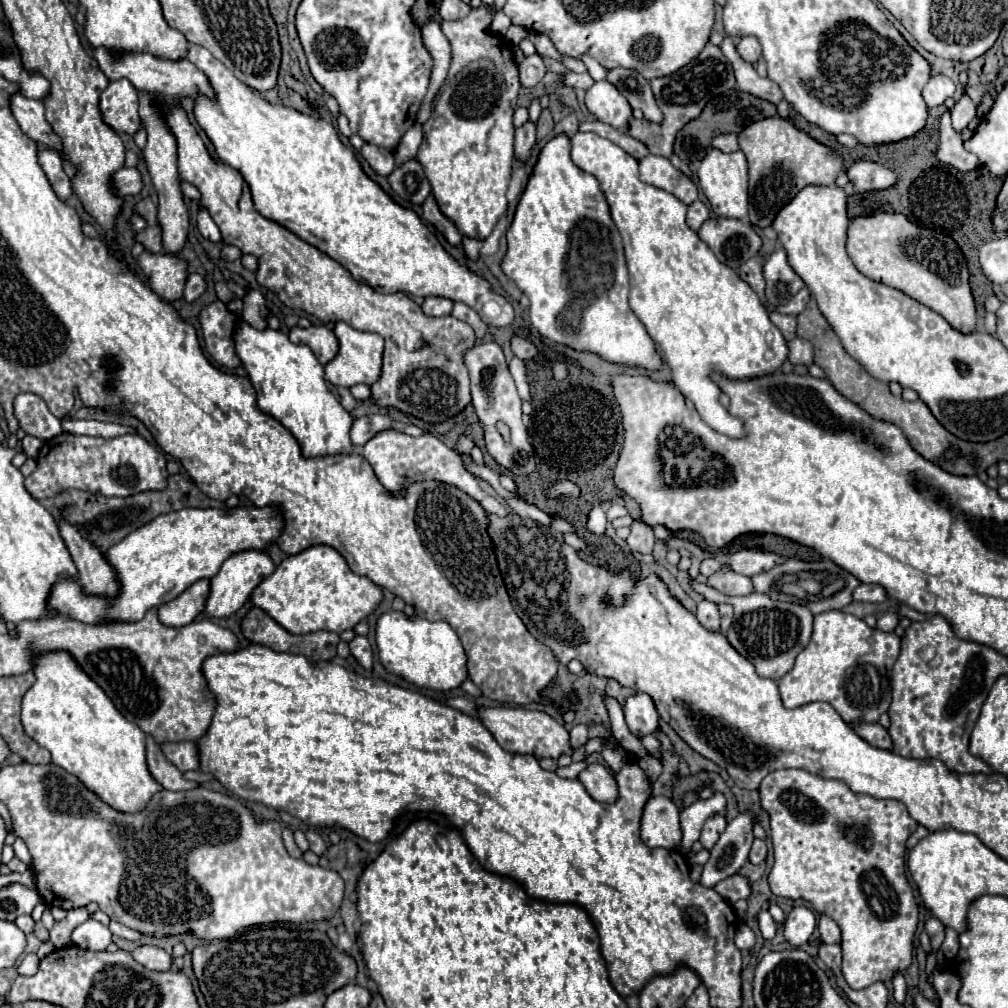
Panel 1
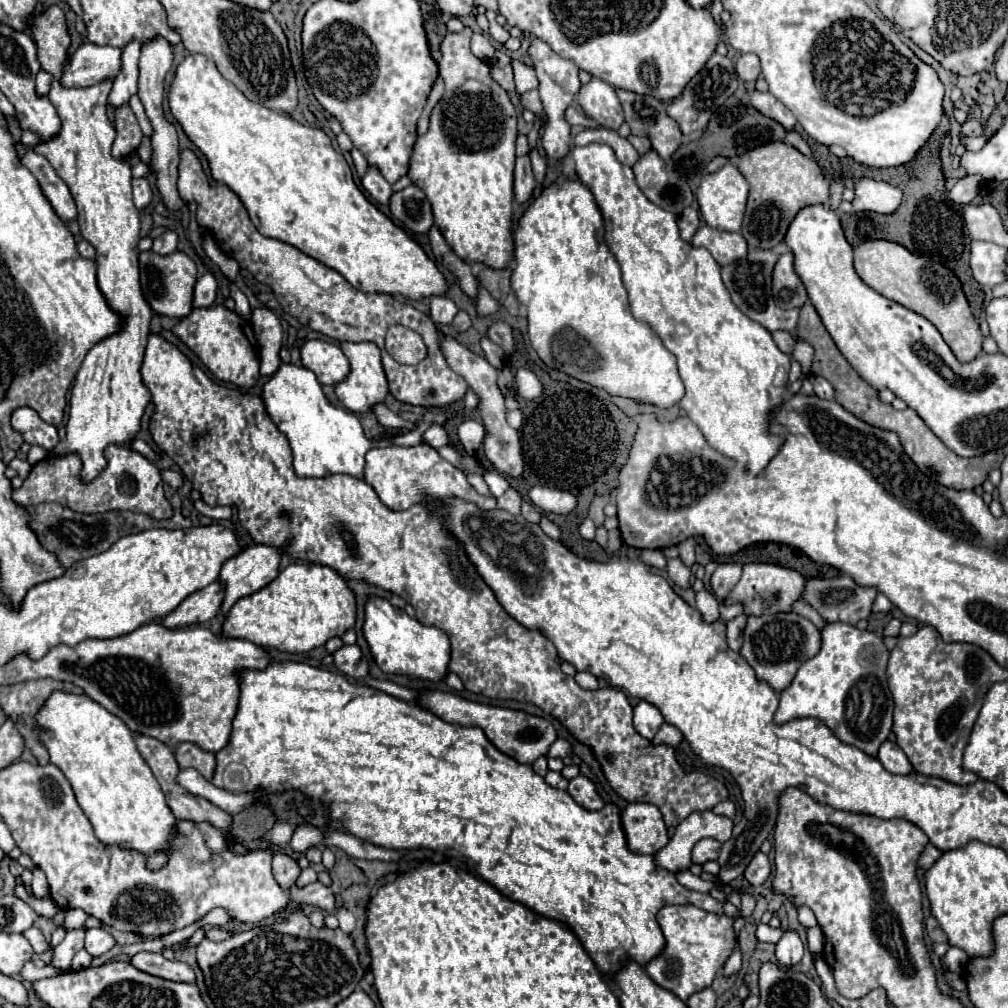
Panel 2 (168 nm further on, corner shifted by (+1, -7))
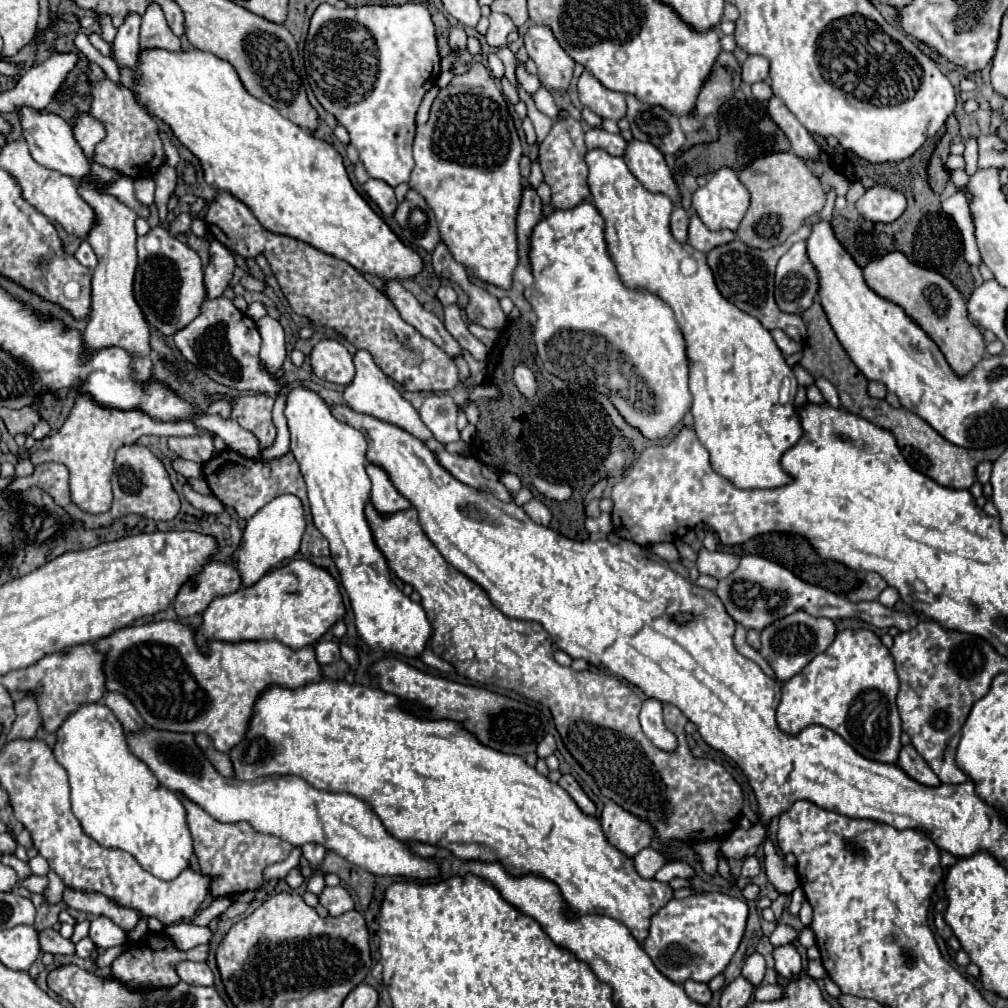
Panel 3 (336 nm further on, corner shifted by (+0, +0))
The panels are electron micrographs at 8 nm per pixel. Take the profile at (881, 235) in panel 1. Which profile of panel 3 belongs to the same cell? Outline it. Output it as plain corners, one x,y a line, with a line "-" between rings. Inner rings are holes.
888,252
880,260
872,260
872,264
866,264
862,270
866,284
876,294
902,306
906,314
912,316
914,322
930,334
930,338
940,346
948,364
958,376
968,374
984,358
986,342
980,334
980,328
968,318
964,296
946,276
912,264
902,252

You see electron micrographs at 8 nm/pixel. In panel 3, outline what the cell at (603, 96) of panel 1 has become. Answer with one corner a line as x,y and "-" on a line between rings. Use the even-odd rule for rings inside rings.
584,72
578,80
578,94
582,106
590,108
600,118
620,120
626,116
626,102
622,92
614,92
604,88
590,72

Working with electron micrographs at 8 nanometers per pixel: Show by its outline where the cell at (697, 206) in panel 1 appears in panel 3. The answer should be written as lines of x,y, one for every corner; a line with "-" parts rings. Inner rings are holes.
678,206
674,212
672,212
672,220
670,220
670,228
672,228
672,234
678,242
686,242
688,240
688,214
682,206

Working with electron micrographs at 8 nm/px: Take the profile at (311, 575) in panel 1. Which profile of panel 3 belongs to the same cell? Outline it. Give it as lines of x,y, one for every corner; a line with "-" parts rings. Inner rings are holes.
304,558
292,560
268,572
260,582
234,594
220,596
204,612
204,622
196,640
206,648
208,638
222,642
238,640
278,640
292,650
314,646
346,614
340,590
332,574

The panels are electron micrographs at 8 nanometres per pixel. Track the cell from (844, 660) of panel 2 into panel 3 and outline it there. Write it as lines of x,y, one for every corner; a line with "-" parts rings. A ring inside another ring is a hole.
840,630
822,654
814,656
800,674
782,684
776,720
788,734
798,734
808,724
826,726
864,758
896,764
902,746
896,708
898,684
892,654
872,630

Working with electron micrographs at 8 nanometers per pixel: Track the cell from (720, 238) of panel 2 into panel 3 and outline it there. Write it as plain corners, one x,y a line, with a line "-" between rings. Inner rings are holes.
694,214
690,218
690,228
688,228
688,244
694,248
694,250
700,250
700,252
710,252
712,248
720,246
720,244
728,244
734,240
734,232
732,230
708,230
704,226
704,222

